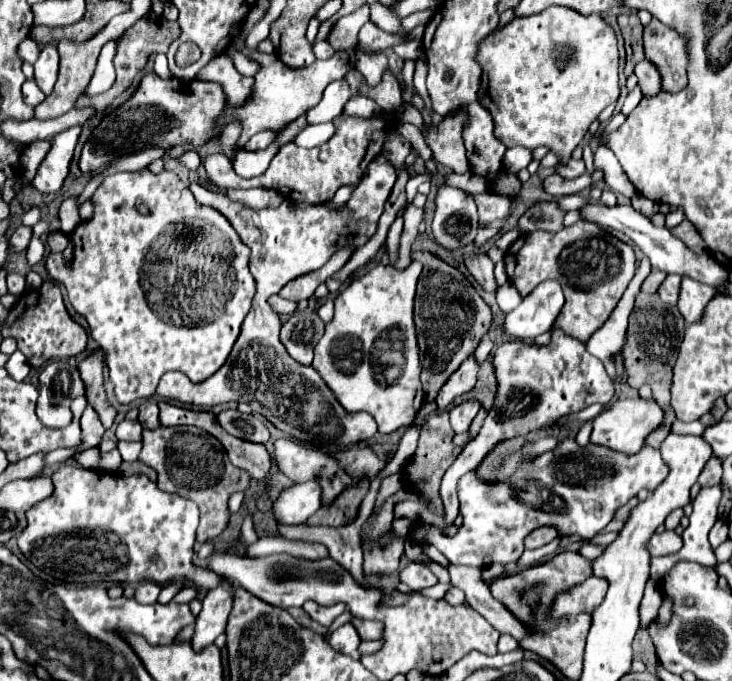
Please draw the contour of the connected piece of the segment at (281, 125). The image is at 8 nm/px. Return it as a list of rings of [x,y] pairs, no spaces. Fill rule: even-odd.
[[[244,44],[240,46],[240,52],[252,60],[258,60],[262,64],[262,70],[254,76],[254,92],[252,96],[238,108],[230,110],[228,122],[232,122],[234,118],[242,120],[242,138],[240,138],[240,146],[244,146],[250,136],[254,136],[260,130],[284,130],[292,120],[296,120],[298,116],[302,116],[308,108],[316,106],[322,100],[322,92],[324,88],[334,82],[334,80],[342,80],[346,76],[346,72],[350,68],[354,68],[356,58],[354,52],[334,52],[334,56],[330,56],[328,60],[316,60],[312,66],[306,68],[290,68],[286,66],[276,54],[262,54],[262,52],[248,52],[244,48]]]

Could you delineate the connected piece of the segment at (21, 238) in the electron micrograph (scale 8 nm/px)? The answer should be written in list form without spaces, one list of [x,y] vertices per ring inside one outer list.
[[[20,226],[20,228],[16,228],[14,234],[10,236],[10,244],[12,244],[18,252],[22,252],[22,250],[28,248],[30,238],[32,238],[32,228],[30,228],[30,226]]]

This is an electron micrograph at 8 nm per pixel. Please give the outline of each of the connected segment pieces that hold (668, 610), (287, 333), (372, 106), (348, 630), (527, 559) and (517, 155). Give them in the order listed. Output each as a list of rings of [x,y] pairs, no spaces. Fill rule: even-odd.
[[[664,597],[657,615],[658,622],[661,622],[659,624],[665,625],[666,622],[670,620],[673,614],[672,607],[673,607],[672,599],[669,597]]]
[[[310,306],[304,312],[294,312],[290,320],[284,322],[280,340],[296,362],[308,366],[312,362],[312,350],[322,338],[322,334],[324,334],[322,320],[318,318],[314,306]]]
[[[356,97],[350,99],[346,106],[344,106],[344,112],[349,116],[360,116],[370,118],[376,113],[379,114],[379,106],[371,99],[366,97]]]
[[[344,624],[340,626],[332,636],[330,636],[330,646],[334,646],[334,650],[342,652],[342,654],[356,654],[358,646],[360,646],[360,636],[354,628],[354,624]]]
[[[558,535],[553,541],[547,545],[540,547],[535,550],[525,549],[521,557],[518,559],[518,568],[520,571],[529,568],[530,566],[536,565],[543,560],[550,558],[559,548],[559,544],[563,536]]]
[[[516,146],[516,148],[508,148],[506,154],[504,154],[504,170],[506,172],[512,172],[512,174],[518,174],[522,168],[526,168],[528,164],[532,162],[532,152],[528,148],[522,148],[522,146]]]

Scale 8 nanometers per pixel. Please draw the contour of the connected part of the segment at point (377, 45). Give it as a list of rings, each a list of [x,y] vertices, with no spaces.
[[[372,21],[366,22],[358,33],[358,46],[362,50],[384,50],[394,44],[402,44],[402,40],[396,34],[380,30]]]

